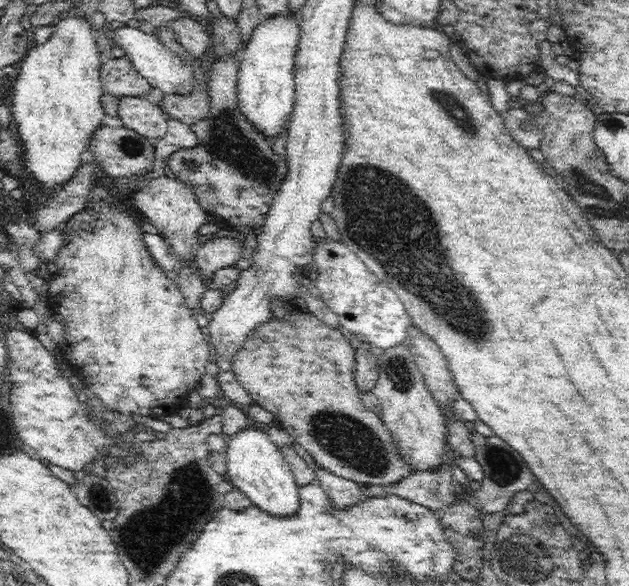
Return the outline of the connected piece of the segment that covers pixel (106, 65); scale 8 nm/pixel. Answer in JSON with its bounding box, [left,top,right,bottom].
[99,56,151,98]

